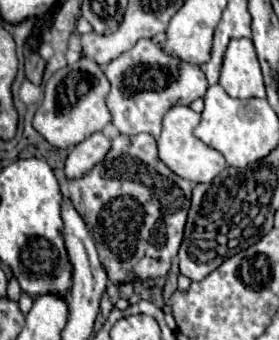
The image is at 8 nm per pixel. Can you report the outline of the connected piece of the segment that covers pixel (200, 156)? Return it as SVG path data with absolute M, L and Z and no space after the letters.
M172 107L172 111L168 111L164 117L162 135L158 137L158 153L160 159L182 179L188 179L192 183L210 183L220 171L224 171L226 161L220 151L204 145L198 137L194 137L194 127L198 123L200 115L190 107Z

